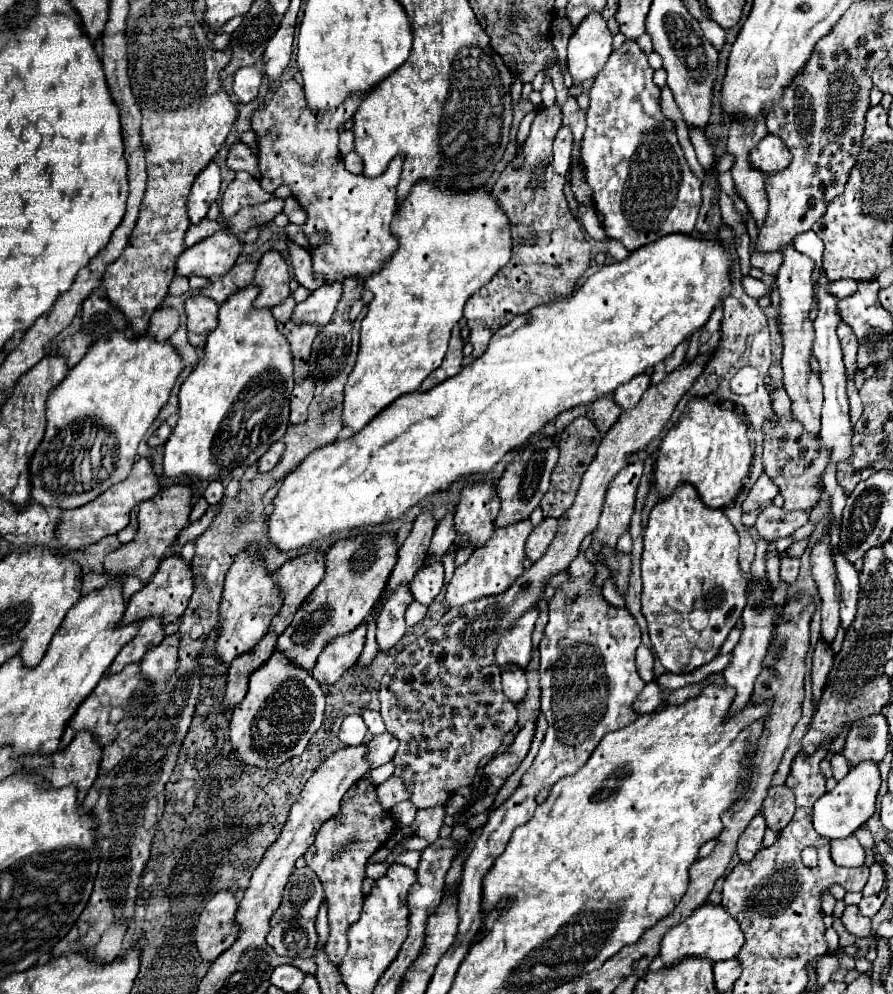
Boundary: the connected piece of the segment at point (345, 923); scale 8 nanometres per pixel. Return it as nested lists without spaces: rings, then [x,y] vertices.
[[[359,780],[349,792],[345,794],[345,800],[341,800],[341,812],[333,818],[329,818],[321,830],[317,832],[315,842],[307,848],[305,860],[307,866],[319,876],[327,906],[329,906],[329,938],[325,944],[325,952],[329,960],[339,966],[343,962],[343,956],[347,952],[349,940],[347,930],[351,924],[355,924],[363,910],[363,878],[365,878],[365,866],[369,856],[383,846],[383,842],[397,830],[393,818],[387,810],[383,810],[375,796],[375,784],[369,780]]]

